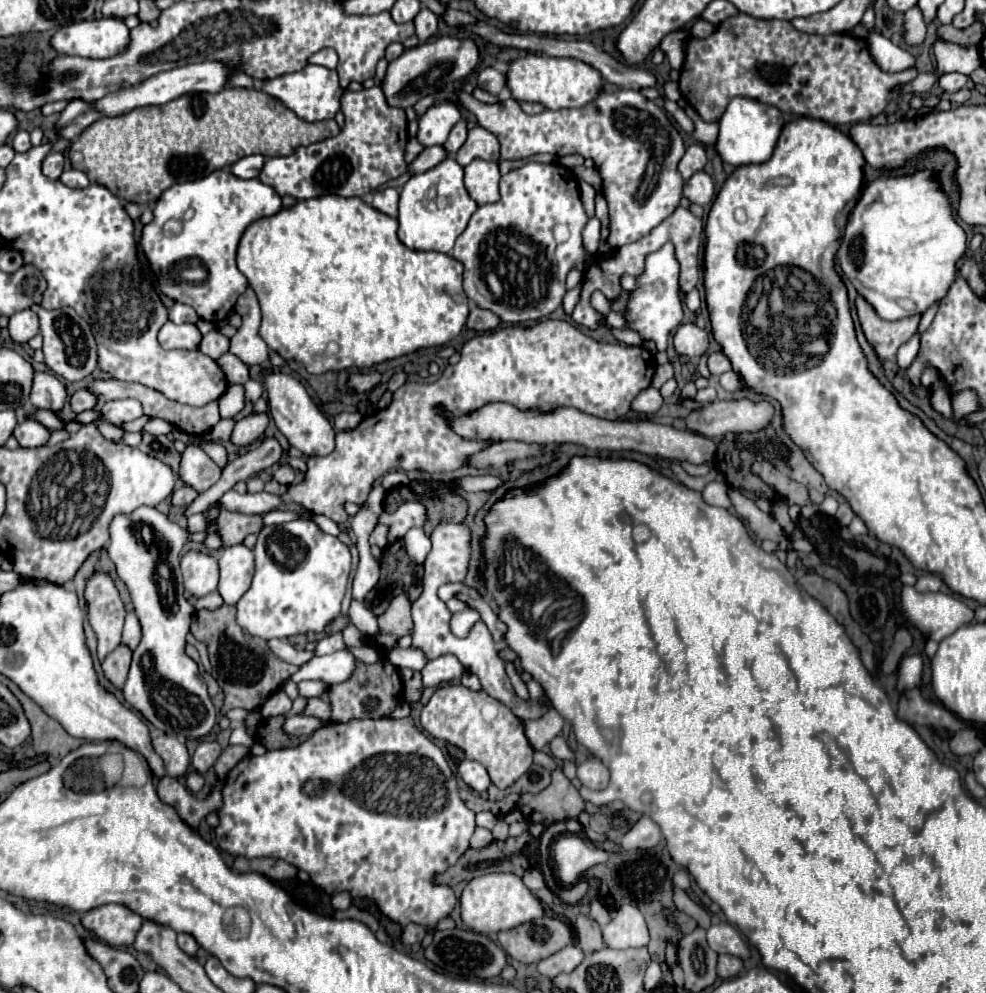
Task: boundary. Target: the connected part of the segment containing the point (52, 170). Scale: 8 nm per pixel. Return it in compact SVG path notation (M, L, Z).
M50 152L42 164L42 172L50 178L50 180L58 180L62 174L62 166L64 166L64 156L62 152Z

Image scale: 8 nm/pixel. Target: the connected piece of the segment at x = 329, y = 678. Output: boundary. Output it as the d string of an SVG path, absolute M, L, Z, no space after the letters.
M338 650L328 656L318 656L308 660L306 664L300 666L296 674L290 676L290 680L300 682L300 680L322 680L328 686L340 684L350 680L352 672L356 670L356 658L348 650Z

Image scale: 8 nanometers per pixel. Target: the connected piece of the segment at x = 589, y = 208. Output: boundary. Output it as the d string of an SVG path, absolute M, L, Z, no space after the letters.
M579 181L579 190L581 196L581 201L583 203L583 207L585 209L585 212L589 218L592 218L595 216L595 189L587 184L584 181Z

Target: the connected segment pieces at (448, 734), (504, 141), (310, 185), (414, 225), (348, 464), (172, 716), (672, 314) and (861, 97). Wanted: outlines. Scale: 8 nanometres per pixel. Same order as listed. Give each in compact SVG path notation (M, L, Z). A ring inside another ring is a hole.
M464 686L436 688L420 714L420 724L428 736L446 740L462 748L468 760L480 762L488 770L490 780L502 790L512 786L532 766L534 750L524 736L522 720L516 718L508 706L494 700L484 690L472 692Z
M620 90L614 94L602 92L594 102L586 104L584 108L544 110L542 114L534 114L534 116L522 112L514 98L486 104L486 102L472 98L466 92L458 92L456 100L466 110L470 110L474 116L478 114L478 124L482 128L496 134L496 138L500 142L500 158L502 160L520 160L520 158L528 158L528 156L540 154L540 152L550 152L556 156L566 156L566 154L578 152L586 158L592 158L598 168L598 174L602 178L602 192L604 192L608 208L610 208L610 236L606 242L612 248L618 248L618 246L624 246L624 244L644 238L646 234L650 234L652 228L656 228L664 218L668 218L680 204L684 180L680 178L678 162L686 150L682 136L670 124L664 110L660 110L652 100L644 98L636 90Z
M380 84L362 92L344 92L342 112L346 116L346 126L338 136L302 146L290 156L268 158L258 178L272 186L276 194L292 196L296 200L328 194L348 198L364 196L408 170L408 164L404 162L404 148L408 142L406 114L404 110L388 106Z
M446 158L438 166L424 174L412 176L400 192L400 214L398 214L398 238L410 250L436 250L448 254L456 238L468 226L470 216L476 212L476 202L464 188L464 170L454 158Z
M542 320L534 326L511 325L502 328L500 332L486 332L474 336L462 346L460 360L454 366L446 366L442 376L432 384L404 384L392 394L392 402L386 408L378 408L368 414L358 428L344 430L336 434L336 448L328 456L312 456L308 458L308 472L302 484L290 486L286 494L274 496L268 492L256 494L238 494L234 490L226 492L220 498L220 506L230 512L240 514L266 514L276 510L280 502L298 502L312 514L322 514L336 524L346 522L348 514L344 510L344 502L362 504L368 498L368 492L380 476L394 468L402 470L420 470L428 474L442 474L454 472L468 464L468 458L484 448L488 448L494 440L468 440L454 434L450 420L444 416L444 410L452 416L464 416L488 402L508 402L518 410L538 410L538 412L552 412L556 408L576 408L584 414L592 414L604 420L618 420L630 410L630 402L650 386L652 376L656 370L656 360L650 350L638 346L622 346L622 344L600 344L588 336L584 336L578 328L564 320Z
M140 506L132 514L116 514L112 526L108 526L108 534L110 540L106 552L116 564L118 576L126 582L134 612L142 624L142 640L132 654L128 680L122 688L124 700L168 736L202 738L216 724L218 712L206 692L196 662L184 652L194 608L184 598L178 554L186 544L188 532L170 522L166 514L156 508ZM144 524L150 526L154 534L152 544L146 544L140 536ZM160 562L166 562L168 568L158 568Z
M666 242L660 250L650 252L644 260L644 272L636 278L636 290L632 290L626 298L626 328L640 334L644 342L654 342L658 350L666 350L666 342L672 330L676 330L682 322L682 298L680 298L680 264L676 262L674 246Z
M738 14L724 20L708 38L688 38L686 60L680 72L680 92L704 122L718 122L728 102L736 96L742 96L776 106L780 112L816 118L840 126L864 122L872 116L878 116L888 104L890 90L898 84L914 80L916 76L918 72L914 68L898 74L888 74L880 70L880 66L876 66L870 56L866 38L856 38L848 32L814 36L798 32L786 20L758 20L748 14Z

